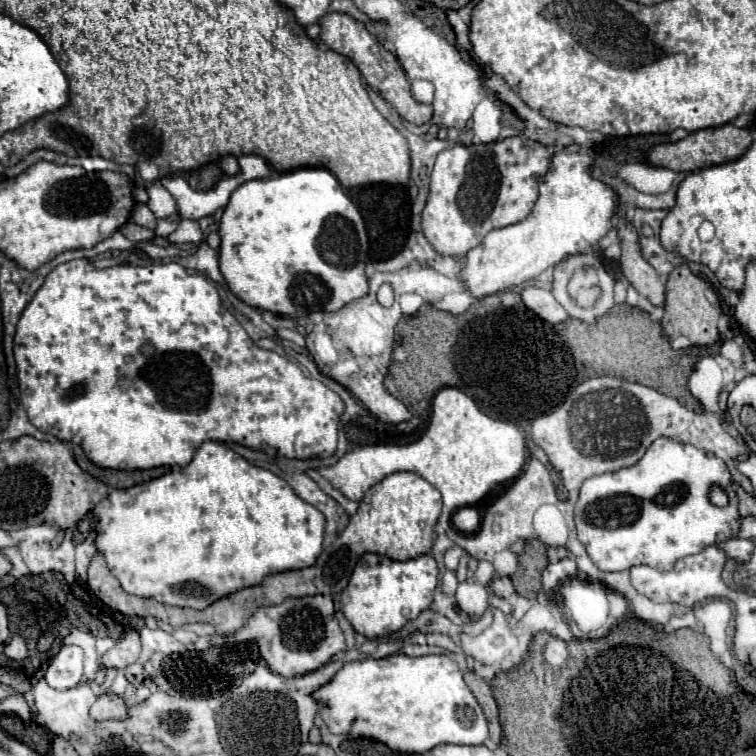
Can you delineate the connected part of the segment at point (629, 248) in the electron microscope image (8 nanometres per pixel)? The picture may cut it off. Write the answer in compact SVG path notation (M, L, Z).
M618 216L618 238L622 246L620 266L622 274L628 278L628 282L654 306L664 304L664 284L660 284L660 274L642 258L640 246L638 246L638 234L634 226L624 218Z

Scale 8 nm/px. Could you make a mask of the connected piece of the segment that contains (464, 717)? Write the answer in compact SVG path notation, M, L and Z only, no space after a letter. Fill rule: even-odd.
M395 654L380 660L368 658L362 662L352 662L342 666L338 674L314 696L324 704L320 714L332 734L374 738L384 742L388 748L404 754L426 754L440 744L484 744L488 747L499 745L492 744L488 718L482 714L480 704L472 696L470 688L464 684L458 664L448 656L410 658L405 654Z

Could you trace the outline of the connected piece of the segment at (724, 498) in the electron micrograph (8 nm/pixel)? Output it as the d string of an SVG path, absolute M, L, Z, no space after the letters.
M712 486L708 496L714 506L728 506L728 494L726 494L726 490L720 490L720 486Z

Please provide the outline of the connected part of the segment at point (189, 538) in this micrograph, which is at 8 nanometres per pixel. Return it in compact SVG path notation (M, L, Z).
M204 442L196 450L192 462L188 466L184 466L184 468L174 468L172 472L168 472L168 474L164 474L164 476L160 476L156 480L150 480L149 482L144 482L144 484L126 488L126 490L114 490L106 500L102 500L94 508L94 514L98 518L96 548L98 548L98 552L104 554L106 562L108 562L108 568L118 578L122 588L128 594L142 596L142 598L150 596L150 598L156 598L158 602L172 604L172 606L182 606L182 608L200 610L200 608L210 606L218 598L228 596L228 594L232 594L232 592L236 592L236 590L240 590L244 586L260 584L266 574L312 566L316 562L316 558L320 556L320 552L322 552L322 536L324 536L324 516L322 516L322 512L316 510L312 504L304 502L290 488L290 484L286 480L282 480L280 476L272 474L270 470L264 470L264 468L258 468L258 466L250 464L248 460L238 456L234 450L230 450L230 448L222 446L222 444L216 444L216 442Z

